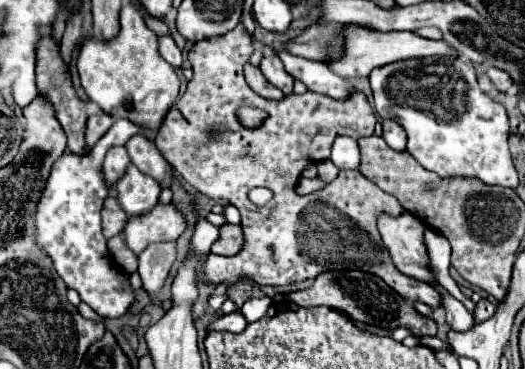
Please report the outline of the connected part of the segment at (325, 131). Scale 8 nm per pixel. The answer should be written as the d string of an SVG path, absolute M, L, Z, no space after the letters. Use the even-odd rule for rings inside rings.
M238 23L226 35L194 43L188 53L194 77L188 81L186 93L170 107L156 135L158 149L162 149L188 185L210 199L226 199L242 215L244 245L240 253L232 257L210 253L204 261L208 279L222 283L232 277L244 277L258 285L290 285L314 279L324 271L366 265L368 273L384 279L404 299L430 307L440 305L440 295L434 287L422 285L414 277L402 277L394 269L394 261L390 261L390 253L386 253L374 223L378 209L370 201L394 197L378 189L374 181L358 171L342 171L334 183L310 195L298 195L294 189L300 179L300 167L312 161L312 147L328 147L328 137L364 137L374 133L376 115L366 95L354 89L346 99L332 99L306 91L304 95L290 93L278 101L266 101L244 81L242 67L252 51L254 39L244 23ZM238 107L264 107L268 119L260 127L248 129L236 117ZM210 129L222 129L218 141L208 139ZM254 187L268 187L274 197L264 207L256 207L248 199Z

